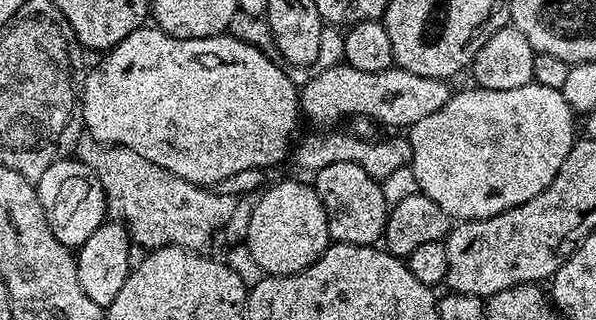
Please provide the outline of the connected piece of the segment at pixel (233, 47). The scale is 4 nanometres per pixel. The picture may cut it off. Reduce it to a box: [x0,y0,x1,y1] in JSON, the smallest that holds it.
[80,27,302,187]

